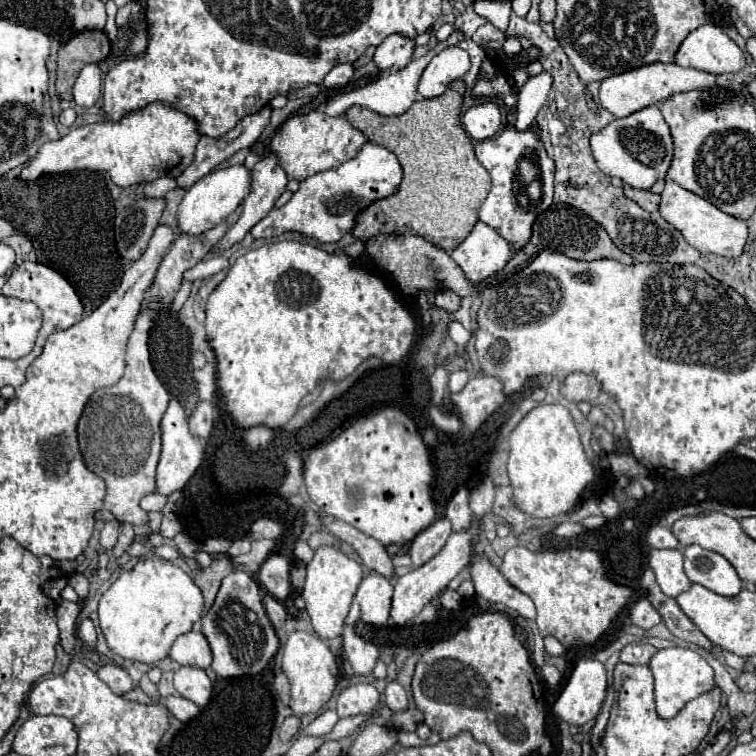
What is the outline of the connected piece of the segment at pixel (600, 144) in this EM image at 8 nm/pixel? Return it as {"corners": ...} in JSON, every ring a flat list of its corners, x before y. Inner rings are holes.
{"corners":[[656,105,644,107,634,115,614,119,598,133,590,137,590,149,596,165,604,175,620,177,626,185,636,189,650,189,656,179,666,177,666,171,672,161,672,135,670,129]]}

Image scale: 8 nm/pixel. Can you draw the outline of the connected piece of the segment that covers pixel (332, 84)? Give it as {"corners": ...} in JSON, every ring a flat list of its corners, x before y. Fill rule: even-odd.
{"corners":[[342,63,342,65,336,65,322,81,324,87,328,89,336,89,336,87,344,87,354,75,354,67,350,63]]}

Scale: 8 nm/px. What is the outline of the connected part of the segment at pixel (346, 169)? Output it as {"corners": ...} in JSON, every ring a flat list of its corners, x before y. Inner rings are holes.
{"corners":[[366,141,358,149,358,155,342,163,338,169,316,173,304,179,292,199,284,207,272,209,260,223,256,223,256,227,252,227,250,233,254,235,254,239,272,239,286,231,296,231,320,243,336,243,344,233,354,229,356,217,362,209,378,199,394,195,400,181,402,167,396,155,382,145]]}

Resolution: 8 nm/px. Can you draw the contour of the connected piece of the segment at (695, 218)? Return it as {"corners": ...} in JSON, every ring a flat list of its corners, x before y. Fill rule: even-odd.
{"corners":[[666,181,666,187,662,191,662,201,660,201,660,213,670,225,674,225,684,235,684,239,692,247,696,247,702,253,714,253,714,255,722,255,722,257,738,257,744,251,746,239,748,239,746,223,742,219,722,213,710,201,690,193,688,189,680,187,674,181]]}

